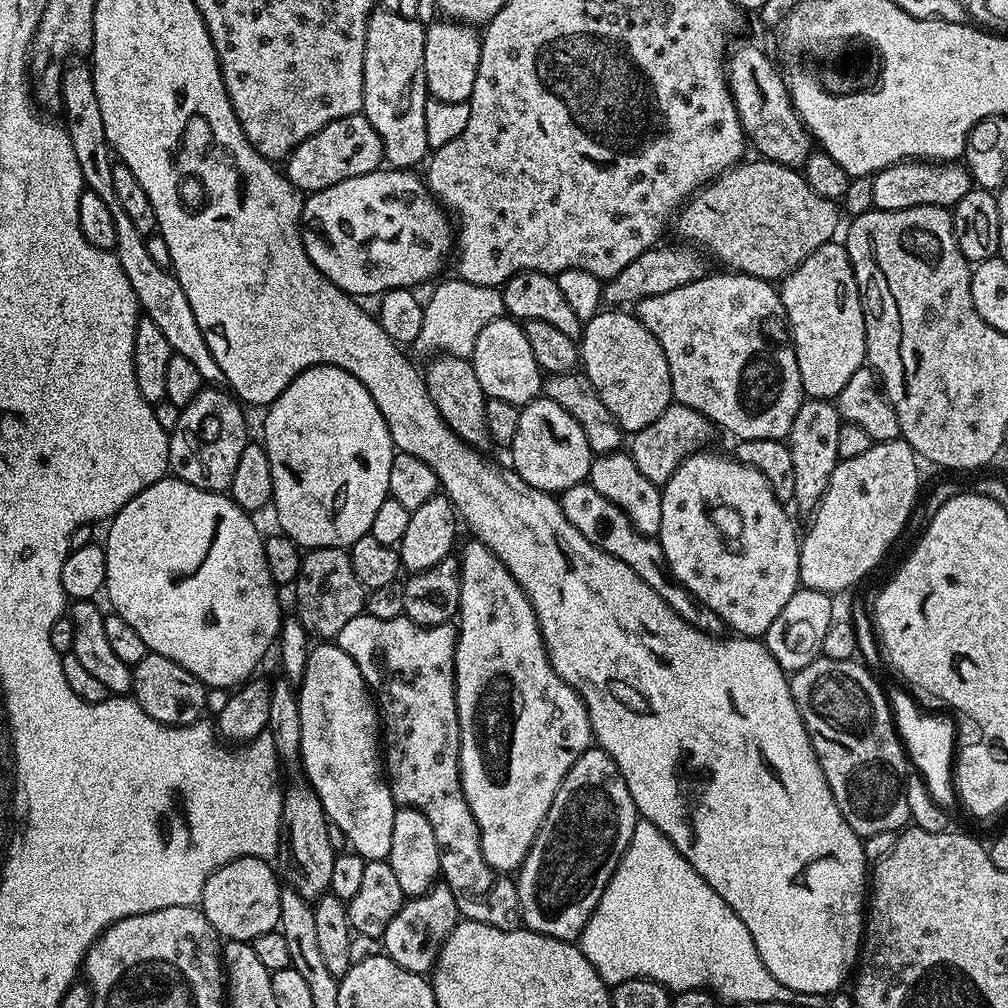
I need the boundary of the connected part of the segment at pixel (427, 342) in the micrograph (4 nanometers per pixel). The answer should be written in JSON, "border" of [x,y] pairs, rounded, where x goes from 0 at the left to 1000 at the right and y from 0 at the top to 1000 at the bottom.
{"border":[[[438,277],[432,283],[434,286],[430,288],[429,295],[423,298],[423,316],[411,345],[417,349],[464,355],[470,347],[470,339],[474,339],[474,331],[478,331],[478,327],[482,327],[486,319],[501,313],[500,292],[496,286],[470,284],[470,280],[447,277]]]}

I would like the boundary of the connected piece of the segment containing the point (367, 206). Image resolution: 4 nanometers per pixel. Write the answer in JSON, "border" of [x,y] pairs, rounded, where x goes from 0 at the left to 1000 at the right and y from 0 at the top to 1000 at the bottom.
{"border":[[[381,165],[367,173],[355,173],[355,177],[343,177],[343,181],[323,185],[303,197],[298,213],[298,235],[304,252],[308,252],[308,260],[312,260],[331,284],[346,294],[373,296],[388,286],[412,287],[413,282],[432,279],[438,273],[440,257],[443,254],[445,257],[450,246],[450,222],[445,211],[425,189],[424,182],[413,173],[409,169]]]}

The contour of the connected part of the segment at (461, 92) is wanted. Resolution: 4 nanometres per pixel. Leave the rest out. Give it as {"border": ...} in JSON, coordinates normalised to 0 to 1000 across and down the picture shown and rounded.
{"border":[[[437,18],[434,24],[426,23],[421,33],[421,80],[426,96],[438,101],[462,101],[468,96],[470,77],[474,77],[477,33],[443,18]]]}

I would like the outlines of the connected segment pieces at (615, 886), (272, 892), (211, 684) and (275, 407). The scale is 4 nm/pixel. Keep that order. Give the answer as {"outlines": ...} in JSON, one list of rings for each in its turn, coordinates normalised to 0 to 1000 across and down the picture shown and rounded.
{"outlines":[[[[638,812],[632,813],[629,827],[625,831],[625,839],[619,845],[619,850],[613,855],[593,899],[587,904],[581,919],[576,923],[573,930],[573,939],[577,946],[581,946],[583,955],[591,967],[596,968],[600,977],[603,978],[616,976],[618,972],[648,972],[668,985],[696,980],[704,982],[711,993],[717,995],[719,992],[722,996],[746,996],[750,992],[750,984],[746,981],[750,972],[745,968],[745,964],[751,960],[756,971],[760,974],[766,972],[764,962],[757,960],[758,955],[752,946],[752,938],[748,938],[748,931],[744,931],[744,923],[740,923],[740,915],[736,915],[736,911],[732,911],[732,907],[728,907],[728,903],[724,903],[724,899],[720,899],[718,892],[710,886],[708,879],[704,879],[700,875],[700,871],[696,871],[696,867],[692,867],[683,858],[681,851],[677,851],[677,847],[667,838],[665,831],[661,827],[657,827],[657,823],[653,823],[653,819],[649,819],[644,813]]],[[[241,849],[232,855],[224,855],[224,859],[212,863],[208,867],[208,871],[198,888],[197,900],[219,930],[226,933],[245,933],[248,935],[252,931],[256,931],[256,927],[275,924],[278,915],[278,882],[280,877],[279,874],[274,874],[274,869],[270,866],[270,859],[267,854],[257,853],[251,849]]],[[[164,474],[153,478],[153,482],[145,482],[141,490],[129,494],[121,506],[117,506],[114,512],[110,513],[106,521],[107,533],[101,536],[103,549],[105,550],[105,577],[103,587],[111,598],[110,606],[114,610],[125,613],[129,621],[141,632],[141,637],[149,647],[161,649],[161,653],[169,653],[169,657],[177,657],[181,665],[188,665],[192,673],[196,673],[207,684],[226,683],[233,684],[243,678],[251,670],[250,667],[262,655],[266,646],[271,646],[278,629],[278,595],[274,592],[276,581],[268,573],[268,562],[264,562],[264,550],[262,549],[262,532],[254,525],[254,520],[247,509],[242,508],[230,497],[229,491],[220,488],[202,488],[196,482],[188,482],[188,478]]],[[[318,361],[292,374],[282,390],[265,402],[264,409],[260,439],[268,454],[270,500],[278,519],[277,527],[302,546],[344,546],[355,534],[366,531],[375,502],[386,495],[387,458],[394,450],[383,415],[379,415],[379,407],[375,407],[371,395],[367,395],[367,387],[343,367]]]]}

